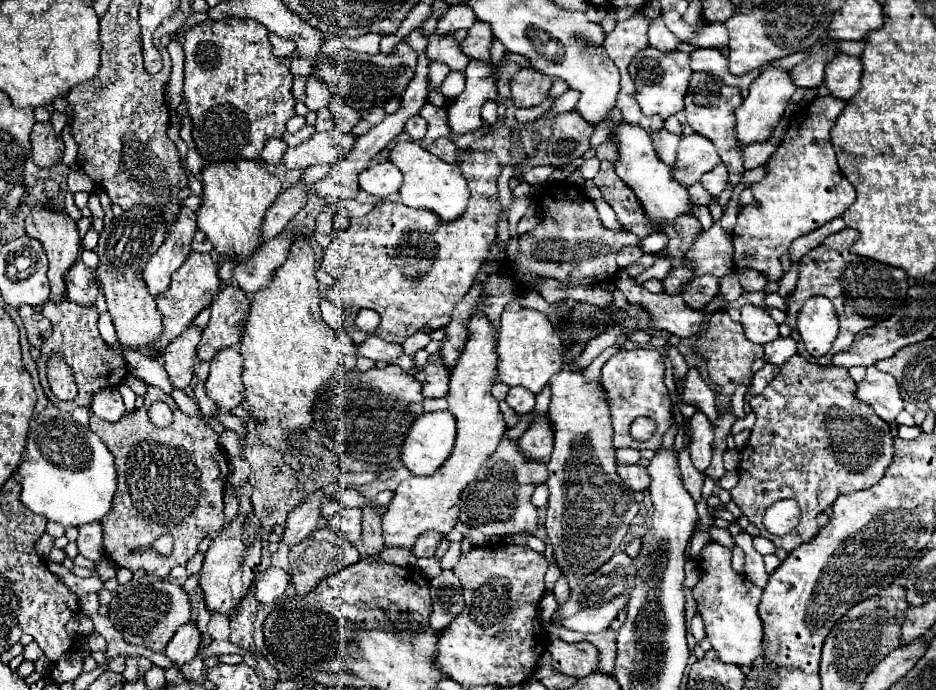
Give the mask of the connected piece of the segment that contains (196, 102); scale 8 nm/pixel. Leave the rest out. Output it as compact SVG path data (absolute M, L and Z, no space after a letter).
M224 18L224 20L206 20L196 24L194 28L186 30L186 32L178 32L174 36L176 42L182 44L186 60L184 60L184 100L188 104L188 114L192 118L192 138L196 144L198 154L202 156L204 164L220 164L220 162L232 162L232 160L258 160L264 144L270 138L280 138L286 130L286 122L294 116L294 104L296 98L292 94L292 74L290 74L290 58L278 58L272 54L272 44L268 42L268 30L264 26L260 26L256 20L248 20L248 18Z

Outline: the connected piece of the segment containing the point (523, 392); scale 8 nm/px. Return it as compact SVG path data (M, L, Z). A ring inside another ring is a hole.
M516 386L516 388L510 388L508 396L506 396L506 402L510 404L510 408L514 408L518 414L528 414L532 412L534 404L536 404L536 396L532 392L528 392L526 388L522 386Z

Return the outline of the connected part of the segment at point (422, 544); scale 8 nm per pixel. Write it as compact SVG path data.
M424 532L418 538L418 542L414 544L412 554L418 556L418 558L420 556L434 556L436 550L438 550L438 546L440 546L440 540L442 540L442 534L438 534L438 532Z

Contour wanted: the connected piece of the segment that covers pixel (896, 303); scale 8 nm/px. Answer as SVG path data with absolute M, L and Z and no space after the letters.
M844 228L842 232L830 234L820 246L812 248L798 262L798 282L796 282L794 292L786 298L788 302L786 324L792 326L792 336L798 338L798 354L804 358L808 358L808 352L804 348L804 342L800 340L800 332L796 332L796 316L804 300L808 300L810 296L830 298L840 316L840 334L834 340L830 354L848 350L858 332L886 320L906 300L906 292L908 292L906 272L888 264L880 264L880 262L862 262L860 256L854 256L850 252L850 246L856 242L856 238L860 238L856 230Z

